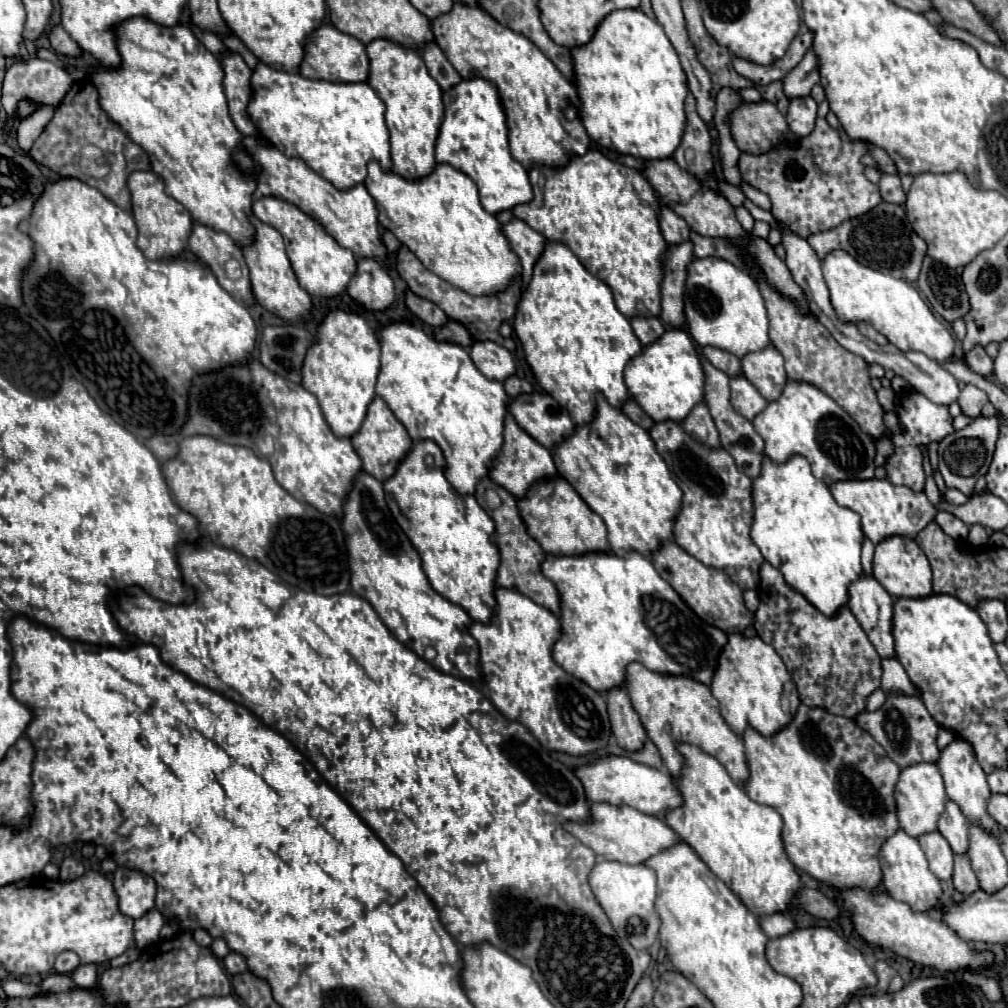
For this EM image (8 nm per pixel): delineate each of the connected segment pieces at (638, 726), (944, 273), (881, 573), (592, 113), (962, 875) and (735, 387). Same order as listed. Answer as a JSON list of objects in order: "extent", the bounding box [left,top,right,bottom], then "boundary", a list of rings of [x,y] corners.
[{"extent":[607,689,647,751],"boundary":[[[611,689],[607,693],[607,707],[609,707],[613,735],[619,747],[623,747],[625,751],[641,751],[647,741],[647,731],[637,711],[631,705],[627,691]]]},{"extent":[917,257,971,323],"boundary":[[[925,257],[917,285],[931,303],[933,311],[947,323],[963,319],[971,311],[969,295],[963,287],[961,277],[953,269],[931,257]]]},{"extent":[873,537,933,599],"boundary":[[[889,537],[881,541],[875,549],[873,557],[873,577],[885,587],[885,591],[893,597],[907,597],[907,599],[923,599],[933,595],[933,579],[931,579],[931,565],[925,553],[913,539],[905,537]]]},{"extent":[565,9,689,159],"boundary":[[[619,9],[601,21],[589,45],[571,49],[571,55],[575,61],[575,79],[581,105],[579,109],[569,107],[565,115],[569,119],[583,117],[589,137],[617,153],[641,159],[673,157],[687,127],[685,97],[689,91],[679,55],[667,39],[663,27],[655,19],[649,19],[641,9]]]},{"extent":[953,855,979,897],"boundary":[[[955,855],[955,873],[953,873],[953,885],[963,895],[969,897],[979,889],[979,881],[967,861],[965,855]]]},{"extent":[731,377,767,421],"boundary":[[[731,377],[731,405],[739,415],[753,421],[767,407],[767,401],[745,377]]]}]

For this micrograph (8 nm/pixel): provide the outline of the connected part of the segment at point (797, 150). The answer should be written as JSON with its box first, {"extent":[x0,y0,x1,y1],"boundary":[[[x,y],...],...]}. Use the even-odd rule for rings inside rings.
{"extent":[739,119,883,237],"boundary":[[[817,119],[815,131],[799,139],[797,147],[783,143],[763,155],[743,153],[739,171],[745,183],[769,195],[775,219],[791,225],[801,237],[809,237],[811,233],[829,231],[847,219],[859,217],[883,201],[879,187],[863,175],[861,157],[865,153],[863,143],[841,141],[837,129],[825,119]]]}

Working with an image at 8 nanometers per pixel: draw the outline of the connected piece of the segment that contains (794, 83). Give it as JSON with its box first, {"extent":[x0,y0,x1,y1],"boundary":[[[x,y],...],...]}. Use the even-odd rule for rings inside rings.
{"extent":[783,49,819,99],"boundary":[[[813,49],[805,53],[803,61],[783,79],[783,83],[785,83],[785,95],[789,99],[805,97],[811,93],[811,87],[819,83],[819,61]]]}

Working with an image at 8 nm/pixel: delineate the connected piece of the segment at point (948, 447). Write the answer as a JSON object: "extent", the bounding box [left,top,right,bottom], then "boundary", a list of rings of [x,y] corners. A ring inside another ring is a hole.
{"extent":[939,417,999,497],"boundary":[[[977,417],[967,427],[949,433],[939,443],[939,471],[943,475],[945,485],[959,489],[967,497],[971,497],[977,479],[983,477],[991,465],[997,439],[999,439],[999,423],[995,417]]]}

